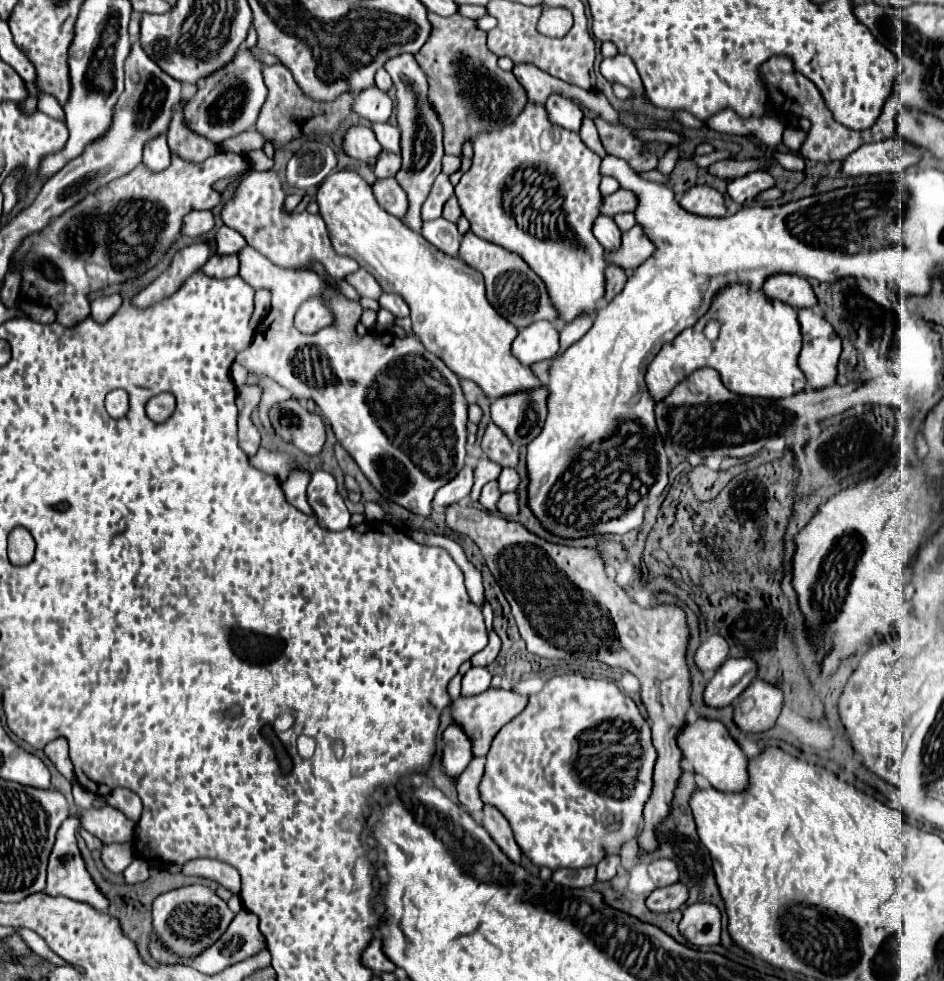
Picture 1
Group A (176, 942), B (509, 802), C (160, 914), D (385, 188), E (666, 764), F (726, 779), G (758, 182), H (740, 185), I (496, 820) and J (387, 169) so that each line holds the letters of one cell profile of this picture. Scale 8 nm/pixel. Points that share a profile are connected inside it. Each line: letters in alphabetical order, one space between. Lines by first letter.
A C
B
D
E
F
G H
I
J

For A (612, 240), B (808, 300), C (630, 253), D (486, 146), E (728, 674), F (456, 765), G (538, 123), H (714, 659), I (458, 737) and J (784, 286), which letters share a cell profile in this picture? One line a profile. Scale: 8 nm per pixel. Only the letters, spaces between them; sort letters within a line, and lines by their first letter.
A
B J
C
D G
E
F I
H

